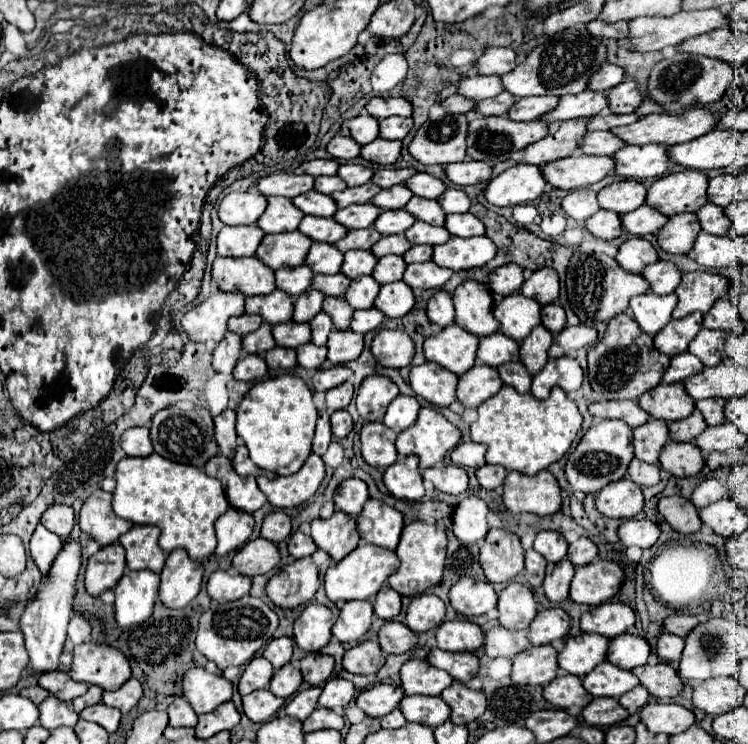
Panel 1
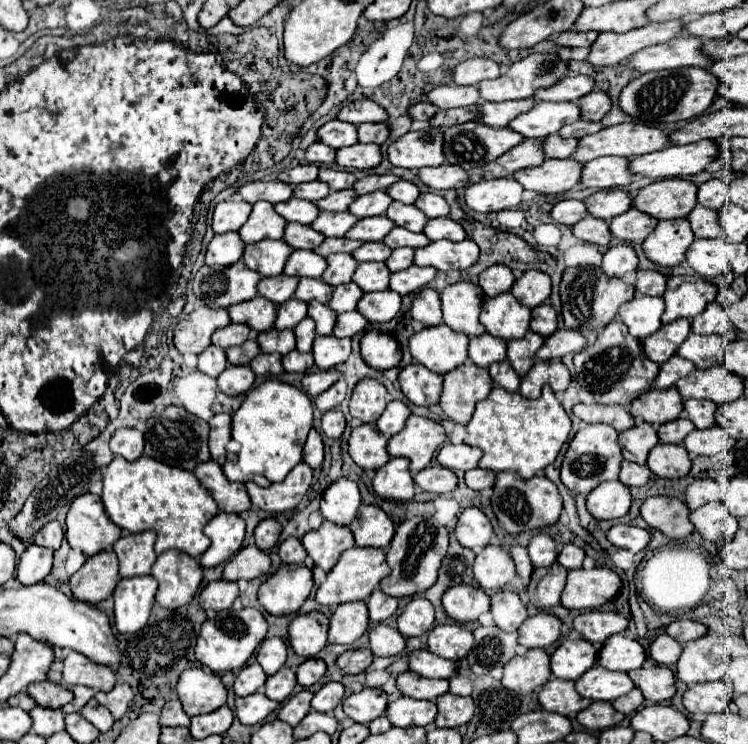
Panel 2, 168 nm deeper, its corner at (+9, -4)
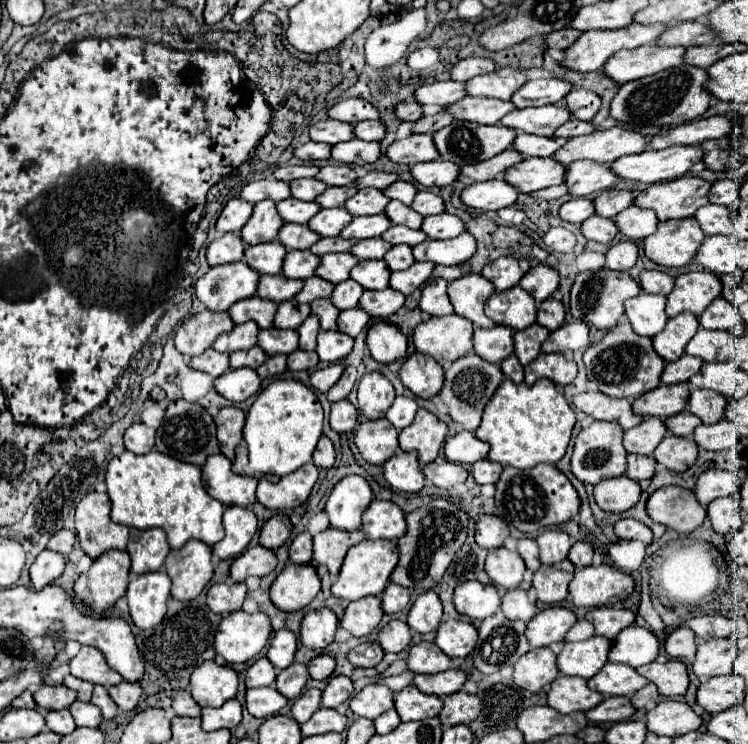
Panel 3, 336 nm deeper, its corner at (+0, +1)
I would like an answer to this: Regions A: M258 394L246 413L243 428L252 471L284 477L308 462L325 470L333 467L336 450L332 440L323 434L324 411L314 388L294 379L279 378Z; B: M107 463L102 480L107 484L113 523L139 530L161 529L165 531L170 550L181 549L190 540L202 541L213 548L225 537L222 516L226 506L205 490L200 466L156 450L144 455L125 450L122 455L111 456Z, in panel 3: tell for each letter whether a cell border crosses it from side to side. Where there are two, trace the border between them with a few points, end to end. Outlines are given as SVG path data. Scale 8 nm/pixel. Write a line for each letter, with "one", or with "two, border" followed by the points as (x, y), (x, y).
A: two, border (323, 434), (313, 449), (312, 461)
B: one

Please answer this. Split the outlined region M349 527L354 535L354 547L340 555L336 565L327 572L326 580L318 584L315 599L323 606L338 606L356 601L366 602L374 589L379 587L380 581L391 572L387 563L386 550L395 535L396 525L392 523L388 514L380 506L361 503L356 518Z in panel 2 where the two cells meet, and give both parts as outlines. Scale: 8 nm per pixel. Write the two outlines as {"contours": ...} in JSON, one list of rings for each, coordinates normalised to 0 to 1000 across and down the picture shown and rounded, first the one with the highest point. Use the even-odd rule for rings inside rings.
{"contours":[[[[483,676],[476,696],[467,708],[475,733],[517,739],[528,719],[529,706],[508,680]]],[[[473,733],[455,746],[455,751],[441,769],[436,780],[425,785],[422,809],[432,815],[452,815],[455,812],[476,808],[491,808],[500,792],[507,789],[509,780],[523,769],[516,749],[516,739],[509,737],[483,735]]]]}

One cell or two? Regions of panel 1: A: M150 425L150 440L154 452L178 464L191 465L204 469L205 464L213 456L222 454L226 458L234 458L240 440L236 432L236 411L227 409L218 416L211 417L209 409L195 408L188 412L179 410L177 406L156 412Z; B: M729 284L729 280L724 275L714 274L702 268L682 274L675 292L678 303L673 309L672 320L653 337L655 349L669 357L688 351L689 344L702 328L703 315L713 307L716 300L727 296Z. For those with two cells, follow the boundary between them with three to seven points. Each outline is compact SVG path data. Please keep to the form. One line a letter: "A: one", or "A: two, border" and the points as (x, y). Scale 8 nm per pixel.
A: two, border (213, 417), (213, 436), (220, 452)
B: two, border (702, 315), (698, 311), (693, 311), (678, 319), (672, 319)

